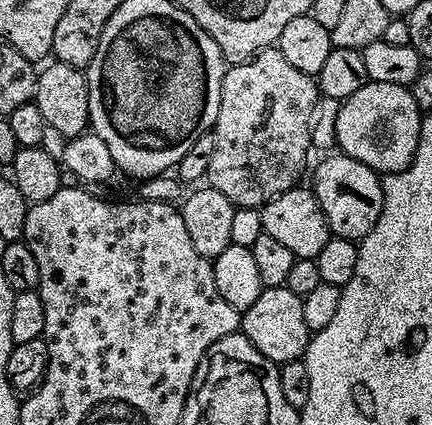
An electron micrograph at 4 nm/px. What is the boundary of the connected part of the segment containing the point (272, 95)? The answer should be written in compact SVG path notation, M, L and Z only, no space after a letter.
M276 47L266 48L242 64L226 67L223 90L219 98L219 114L212 131L215 134L215 154L207 177L208 187L219 190L237 208L256 208L271 198L294 187L309 160L313 142L313 121L317 111L319 89L316 79L303 70L295 70Z

